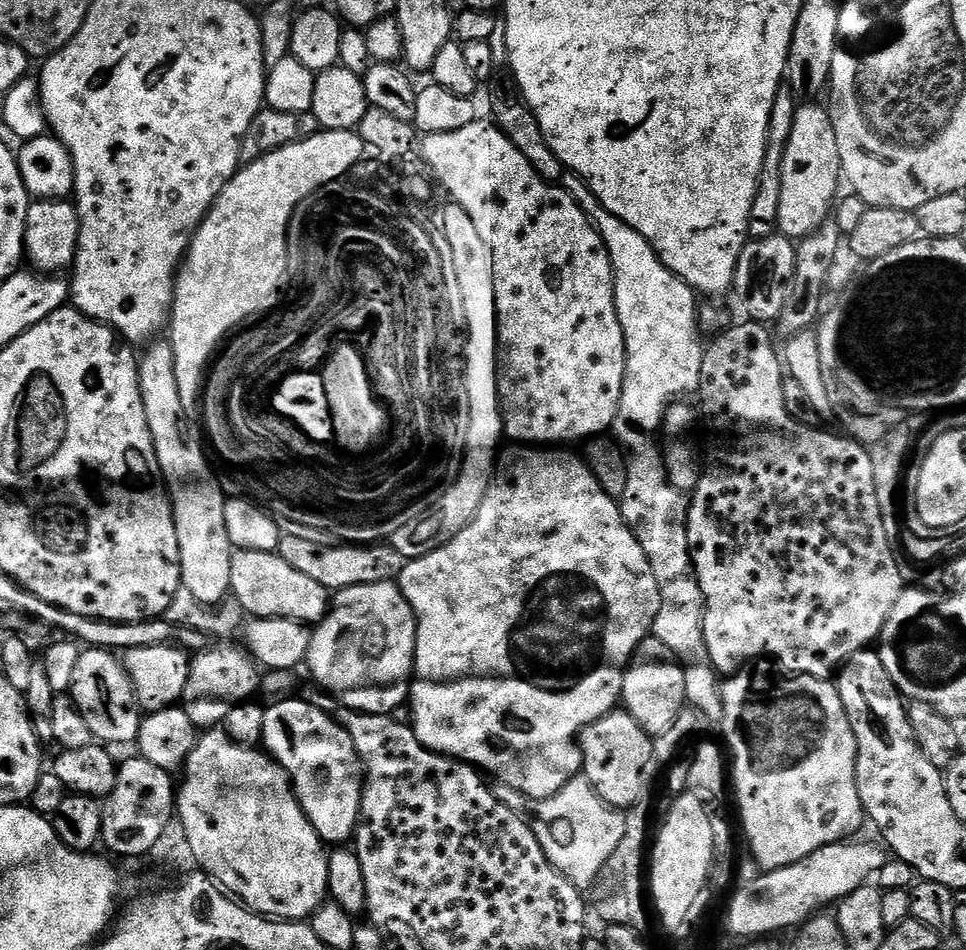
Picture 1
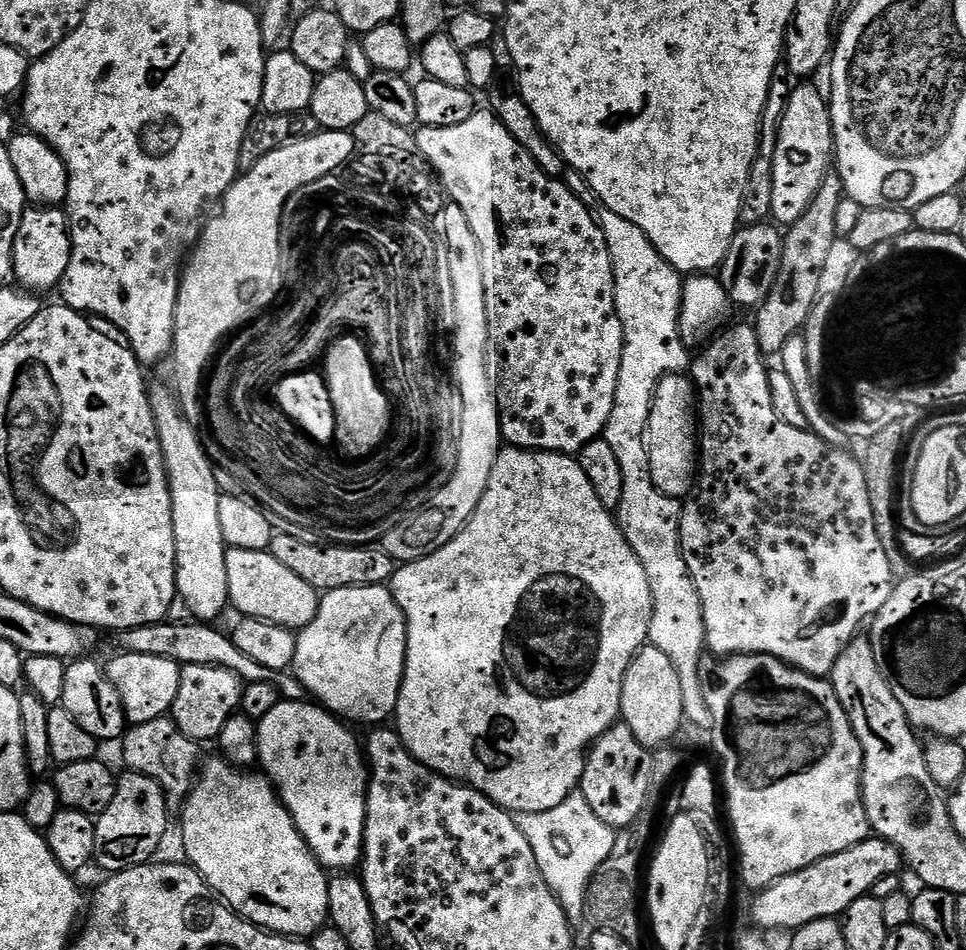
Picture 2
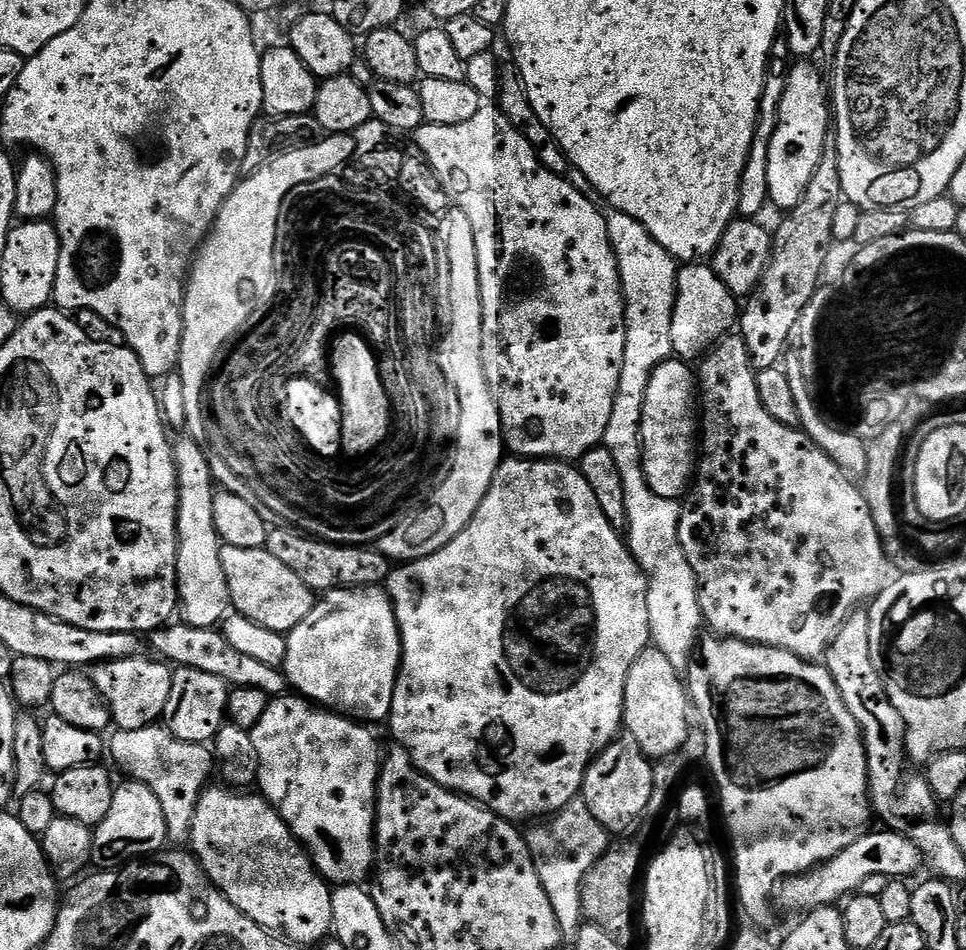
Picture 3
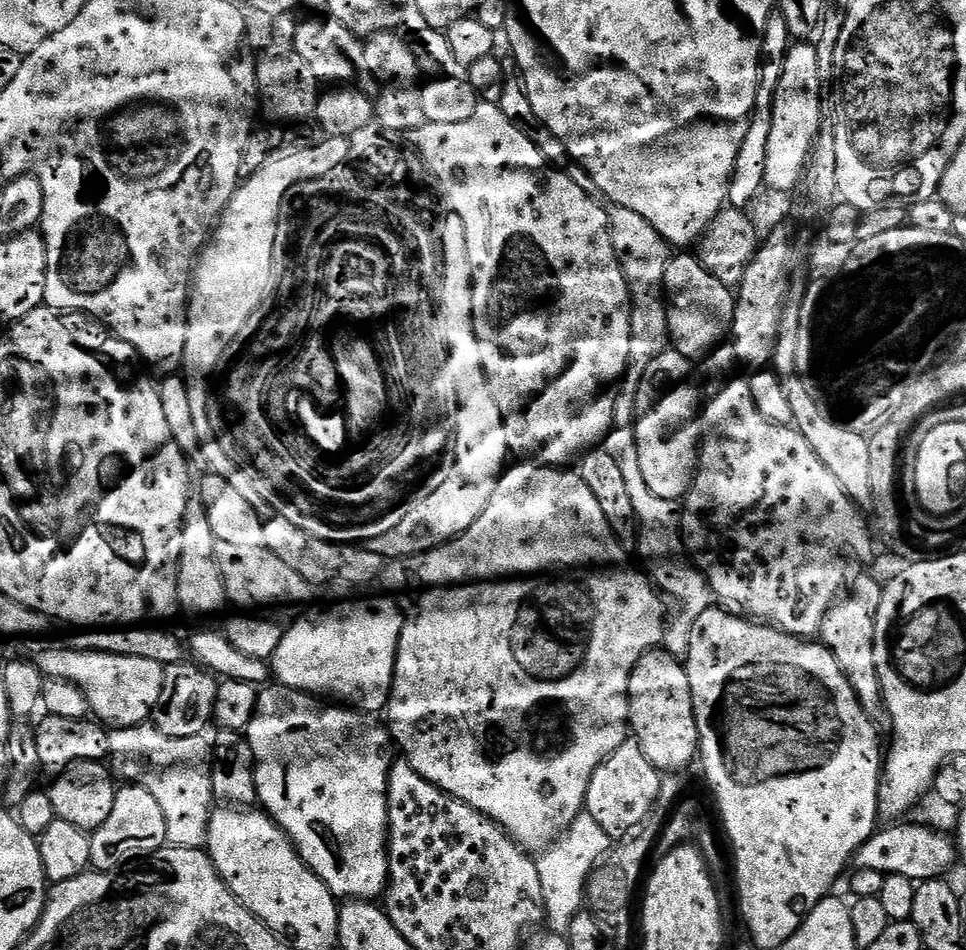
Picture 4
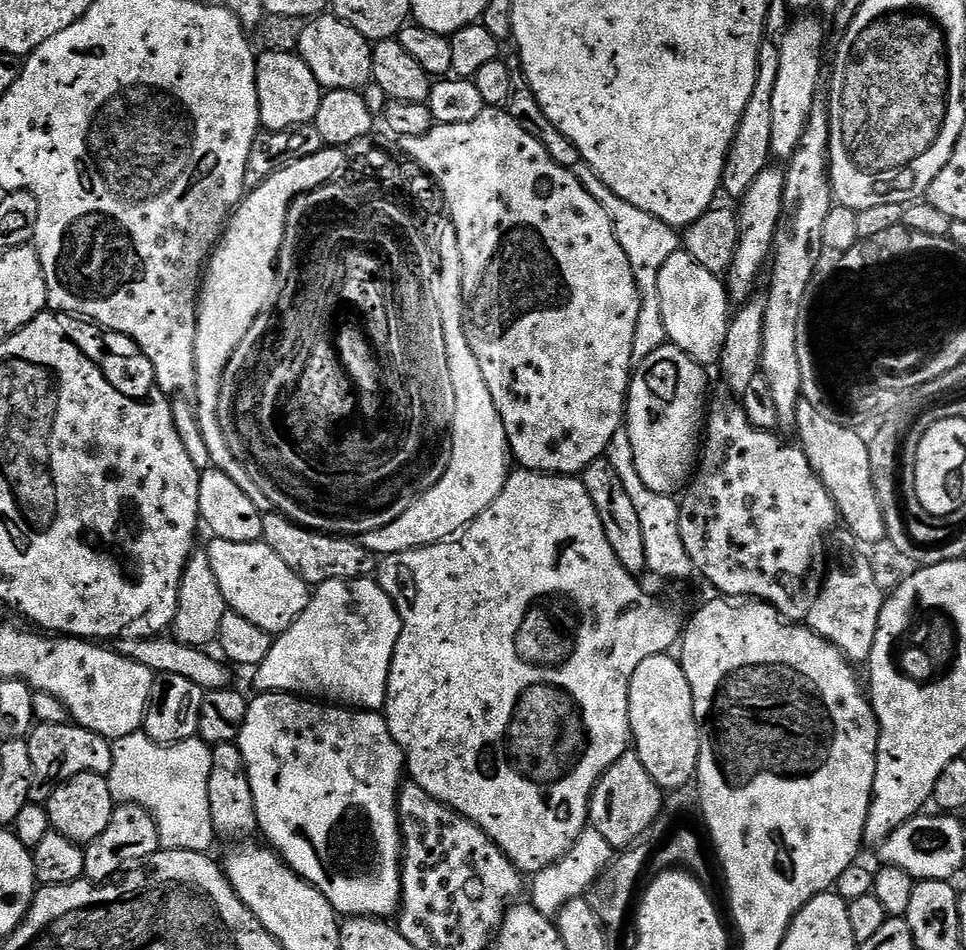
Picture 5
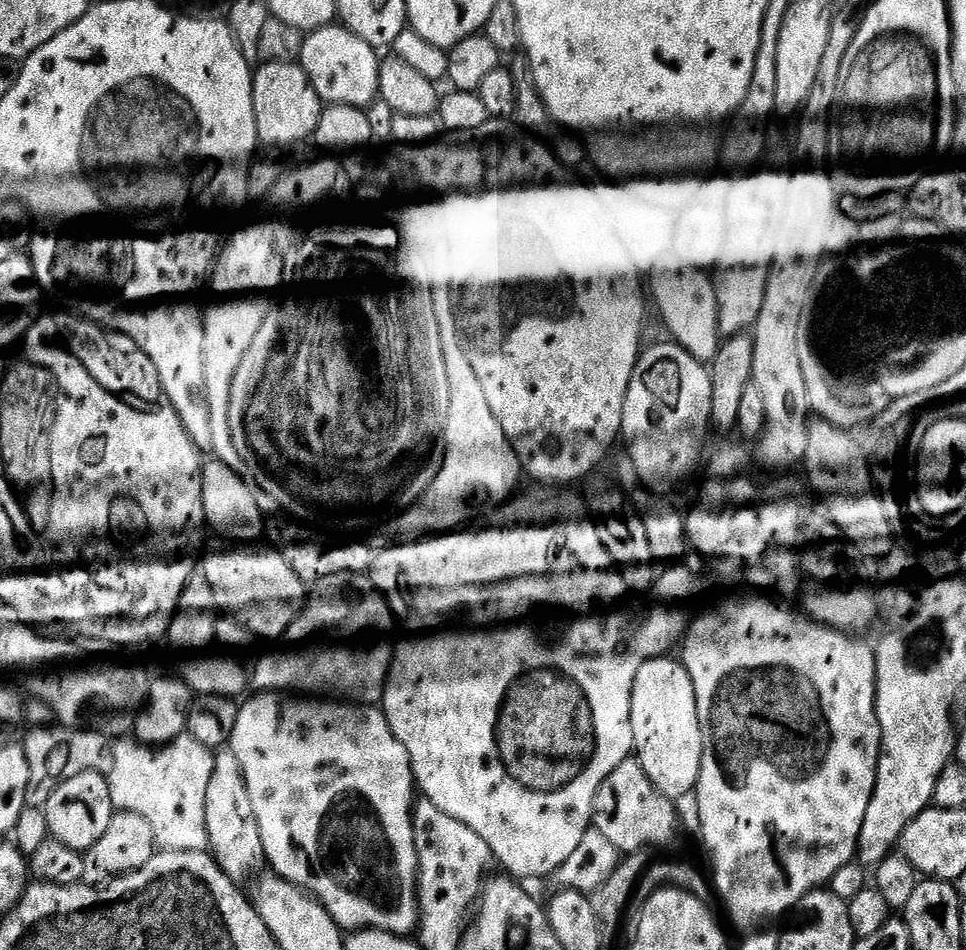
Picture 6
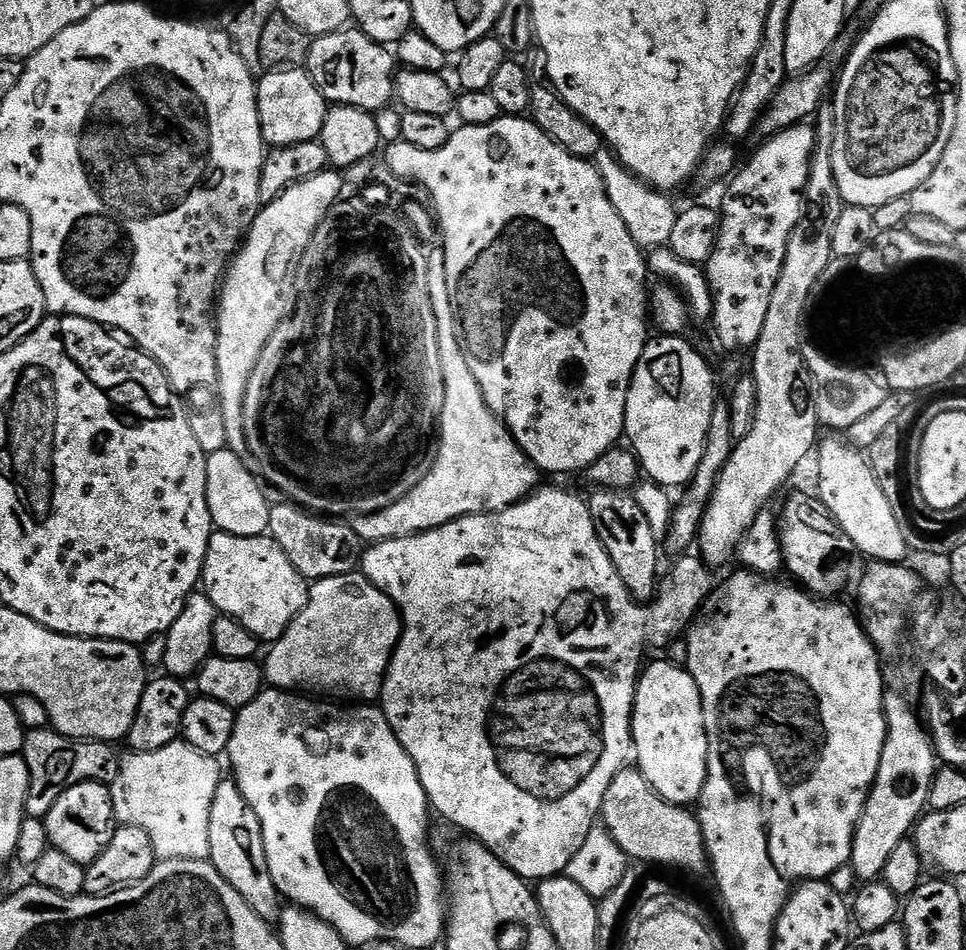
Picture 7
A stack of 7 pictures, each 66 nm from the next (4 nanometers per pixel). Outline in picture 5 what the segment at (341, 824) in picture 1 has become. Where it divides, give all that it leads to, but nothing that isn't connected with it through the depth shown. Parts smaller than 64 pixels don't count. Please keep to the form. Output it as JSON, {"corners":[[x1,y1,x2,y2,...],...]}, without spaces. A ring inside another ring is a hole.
{"corners":[[261,692,248,701,246,722,240,731,239,746,246,770,250,778,250,790,254,790,254,806,259,831,276,855,295,870,296,875,314,885,330,902,330,906,341,917,367,916,369,918,392,918,400,911,400,862,402,845,400,842,400,819,396,813,396,798,406,776,404,751,390,734,387,719,379,711,366,712,343,706,333,706,328,702,317,702,290,692]]}

